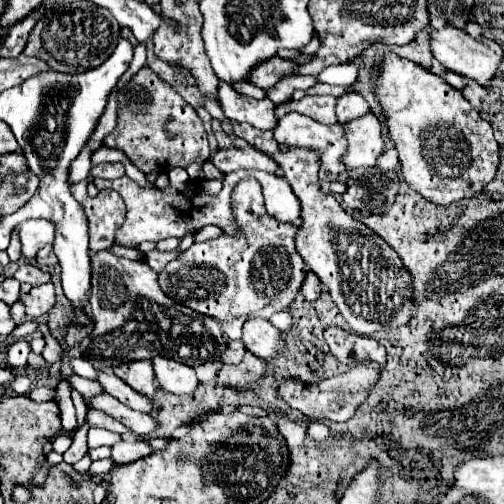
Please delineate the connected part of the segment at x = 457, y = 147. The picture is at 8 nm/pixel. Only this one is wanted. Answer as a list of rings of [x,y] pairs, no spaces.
[[[386,53],[382,57],[380,77],[374,81],[374,89],[378,93],[378,99],[388,119],[390,139],[396,143],[404,181],[414,191],[418,191],[424,199],[436,205],[450,205],[460,199],[472,199],[476,191],[482,191],[494,179],[494,173],[498,169],[498,153],[500,153],[500,145],[494,137],[494,129],[458,89],[448,85],[442,77],[426,71],[424,67],[408,59],[400,59],[394,53]]]

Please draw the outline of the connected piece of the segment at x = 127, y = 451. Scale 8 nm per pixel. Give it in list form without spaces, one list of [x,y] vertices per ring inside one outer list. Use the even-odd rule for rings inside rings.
[[[120,441],[112,447],[112,459],[116,463],[130,463],[130,461],[138,461],[138,457],[146,457],[154,453],[152,447],[148,443],[140,443],[140,441]]]

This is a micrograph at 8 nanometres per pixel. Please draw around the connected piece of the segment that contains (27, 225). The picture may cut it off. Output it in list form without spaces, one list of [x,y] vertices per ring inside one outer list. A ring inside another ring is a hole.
[[[30,219],[30,221],[24,221],[24,223],[16,225],[14,229],[20,231],[22,255],[28,257],[28,259],[36,257],[38,249],[42,249],[44,245],[54,243],[54,223],[52,221]]]

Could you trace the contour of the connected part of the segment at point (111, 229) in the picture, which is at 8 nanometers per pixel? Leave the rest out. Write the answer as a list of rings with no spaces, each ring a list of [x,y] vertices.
[[[86,181],[72,185],[70,191],[86,211],[88,229],[90,229],[90,251],[96,253],[112,247],[114,233],[120,229],[126,217],[126,207],[122,197],[112,189],[104,189],[96,197],[90,197],[86,193]]]

